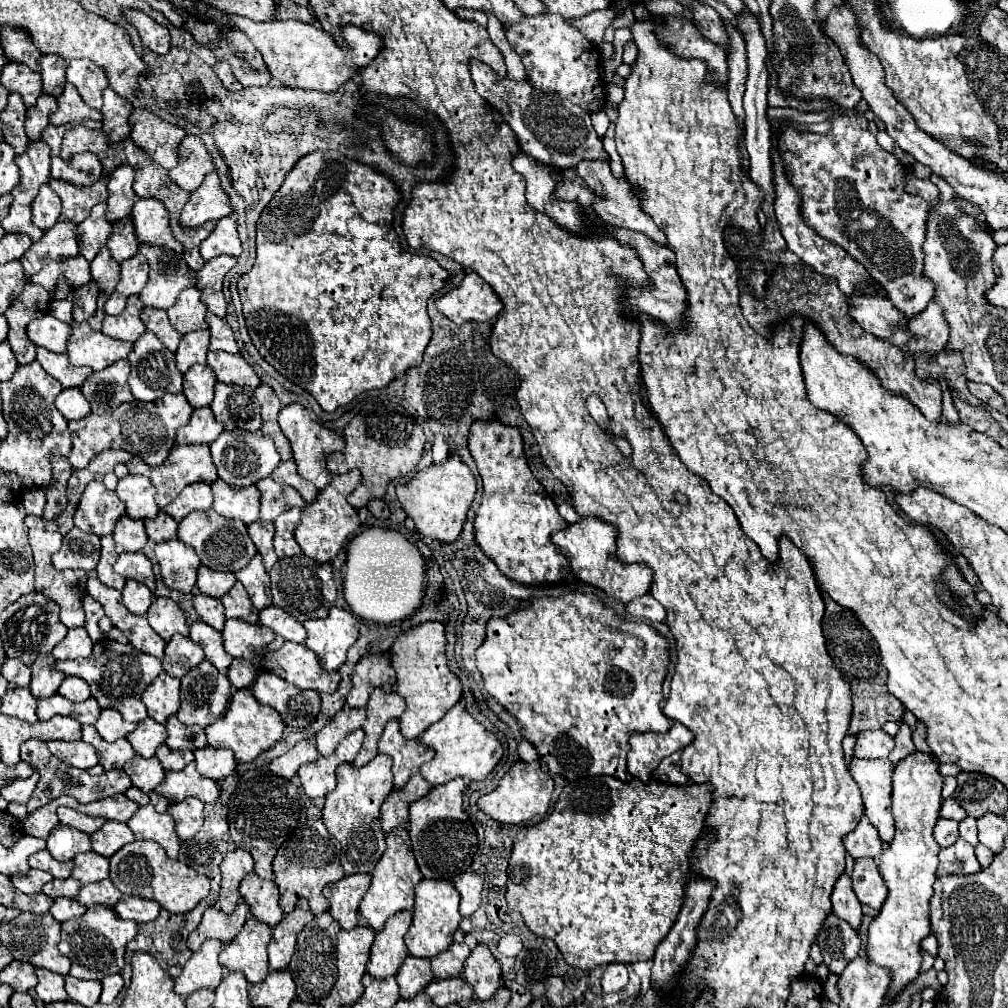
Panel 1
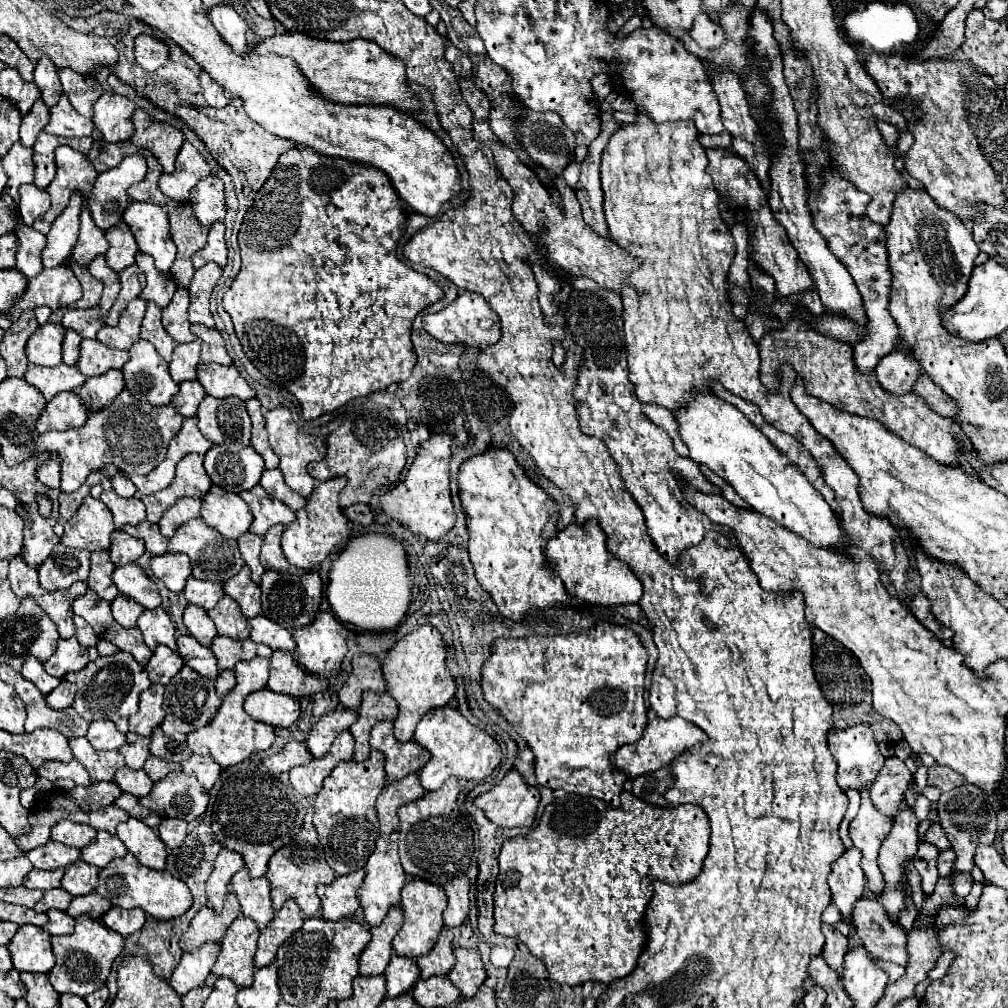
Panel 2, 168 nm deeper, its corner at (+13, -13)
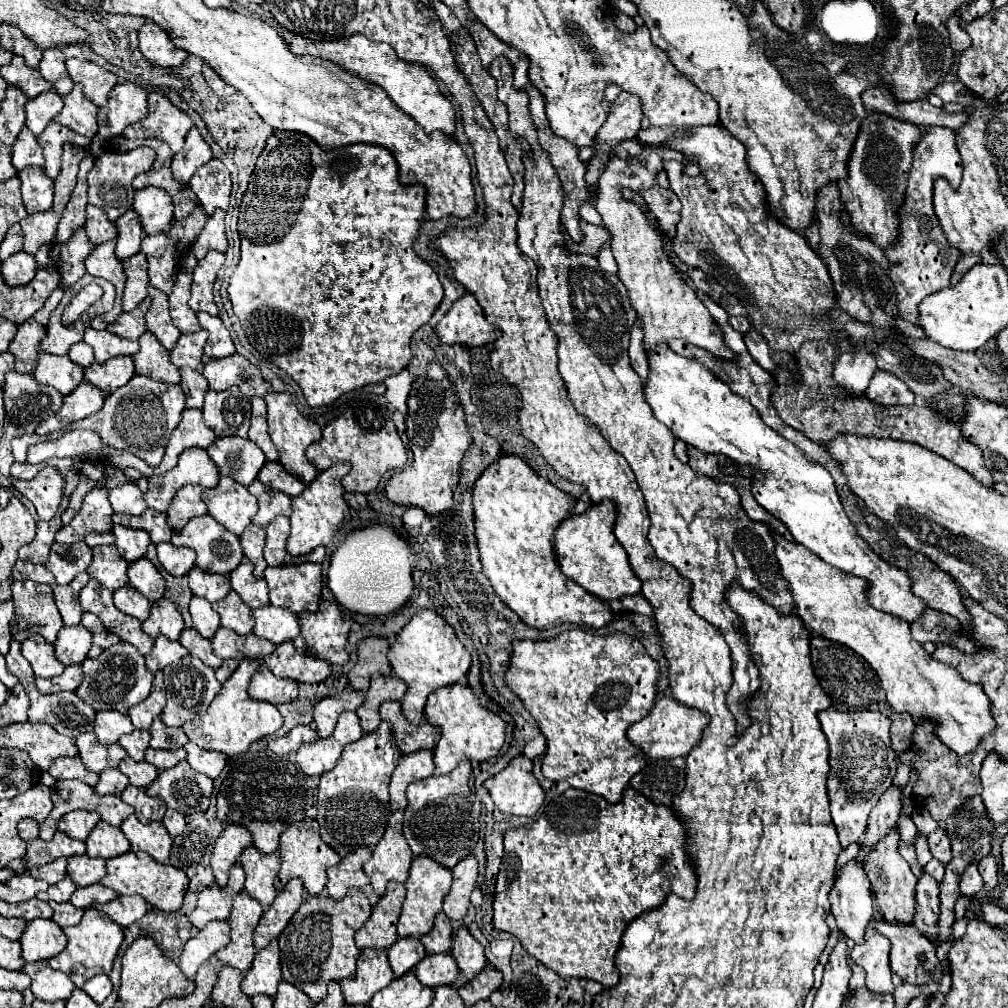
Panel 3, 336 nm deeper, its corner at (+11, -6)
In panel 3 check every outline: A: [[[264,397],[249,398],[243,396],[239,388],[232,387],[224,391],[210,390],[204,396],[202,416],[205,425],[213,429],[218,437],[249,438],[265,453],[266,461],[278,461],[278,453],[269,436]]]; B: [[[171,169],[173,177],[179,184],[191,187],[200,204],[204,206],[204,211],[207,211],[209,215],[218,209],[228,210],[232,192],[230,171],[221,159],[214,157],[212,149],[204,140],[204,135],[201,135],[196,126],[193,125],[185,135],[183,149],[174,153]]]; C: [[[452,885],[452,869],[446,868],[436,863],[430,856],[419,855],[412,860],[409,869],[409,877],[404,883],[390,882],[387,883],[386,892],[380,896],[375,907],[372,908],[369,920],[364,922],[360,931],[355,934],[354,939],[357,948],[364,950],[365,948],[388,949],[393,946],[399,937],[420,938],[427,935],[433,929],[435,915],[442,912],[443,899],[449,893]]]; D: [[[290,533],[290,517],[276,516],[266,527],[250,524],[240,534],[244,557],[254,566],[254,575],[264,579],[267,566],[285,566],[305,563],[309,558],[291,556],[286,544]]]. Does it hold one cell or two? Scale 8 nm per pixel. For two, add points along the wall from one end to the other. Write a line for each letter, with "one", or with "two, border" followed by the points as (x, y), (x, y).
A: two, border (250, 398), (251, 414), (247, 432), (248, 436)
B: two, border (213, 157), (203, 163), (190, 176), (188, 184)
C: two, border (404, 883), (405, 897), (400, 906), (400, 913), (396, 923), (396, 931), (400, 936)
D: two, border (265, 527), (263, 557), (268, 564)

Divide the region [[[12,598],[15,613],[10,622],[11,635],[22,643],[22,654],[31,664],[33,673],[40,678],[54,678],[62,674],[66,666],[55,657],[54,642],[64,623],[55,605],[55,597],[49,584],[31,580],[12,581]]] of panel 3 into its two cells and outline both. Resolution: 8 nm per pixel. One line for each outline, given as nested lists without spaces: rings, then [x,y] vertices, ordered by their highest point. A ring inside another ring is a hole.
[[[18,580],[12,581],[11,590],[15,608],[10,622],[12,637],[22,643],[31,635],[41,635],[45,641],[54,644],[64,623],[51,586]]]
[[[31,635],[22,642],[22,654],[31,664],[34,675],[40,678],[54,678],[66,668],[55,657],[54,644],[45,641],[41,635]]]

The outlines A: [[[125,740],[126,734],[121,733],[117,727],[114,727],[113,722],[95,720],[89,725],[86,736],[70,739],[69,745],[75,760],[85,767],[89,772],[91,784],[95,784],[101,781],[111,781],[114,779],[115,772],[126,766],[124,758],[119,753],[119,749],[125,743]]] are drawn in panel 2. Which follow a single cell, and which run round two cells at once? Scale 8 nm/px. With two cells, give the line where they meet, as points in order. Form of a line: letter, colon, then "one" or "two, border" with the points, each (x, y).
A: two, border (86, 736), (86, 740), (97, 750), (118, 750)

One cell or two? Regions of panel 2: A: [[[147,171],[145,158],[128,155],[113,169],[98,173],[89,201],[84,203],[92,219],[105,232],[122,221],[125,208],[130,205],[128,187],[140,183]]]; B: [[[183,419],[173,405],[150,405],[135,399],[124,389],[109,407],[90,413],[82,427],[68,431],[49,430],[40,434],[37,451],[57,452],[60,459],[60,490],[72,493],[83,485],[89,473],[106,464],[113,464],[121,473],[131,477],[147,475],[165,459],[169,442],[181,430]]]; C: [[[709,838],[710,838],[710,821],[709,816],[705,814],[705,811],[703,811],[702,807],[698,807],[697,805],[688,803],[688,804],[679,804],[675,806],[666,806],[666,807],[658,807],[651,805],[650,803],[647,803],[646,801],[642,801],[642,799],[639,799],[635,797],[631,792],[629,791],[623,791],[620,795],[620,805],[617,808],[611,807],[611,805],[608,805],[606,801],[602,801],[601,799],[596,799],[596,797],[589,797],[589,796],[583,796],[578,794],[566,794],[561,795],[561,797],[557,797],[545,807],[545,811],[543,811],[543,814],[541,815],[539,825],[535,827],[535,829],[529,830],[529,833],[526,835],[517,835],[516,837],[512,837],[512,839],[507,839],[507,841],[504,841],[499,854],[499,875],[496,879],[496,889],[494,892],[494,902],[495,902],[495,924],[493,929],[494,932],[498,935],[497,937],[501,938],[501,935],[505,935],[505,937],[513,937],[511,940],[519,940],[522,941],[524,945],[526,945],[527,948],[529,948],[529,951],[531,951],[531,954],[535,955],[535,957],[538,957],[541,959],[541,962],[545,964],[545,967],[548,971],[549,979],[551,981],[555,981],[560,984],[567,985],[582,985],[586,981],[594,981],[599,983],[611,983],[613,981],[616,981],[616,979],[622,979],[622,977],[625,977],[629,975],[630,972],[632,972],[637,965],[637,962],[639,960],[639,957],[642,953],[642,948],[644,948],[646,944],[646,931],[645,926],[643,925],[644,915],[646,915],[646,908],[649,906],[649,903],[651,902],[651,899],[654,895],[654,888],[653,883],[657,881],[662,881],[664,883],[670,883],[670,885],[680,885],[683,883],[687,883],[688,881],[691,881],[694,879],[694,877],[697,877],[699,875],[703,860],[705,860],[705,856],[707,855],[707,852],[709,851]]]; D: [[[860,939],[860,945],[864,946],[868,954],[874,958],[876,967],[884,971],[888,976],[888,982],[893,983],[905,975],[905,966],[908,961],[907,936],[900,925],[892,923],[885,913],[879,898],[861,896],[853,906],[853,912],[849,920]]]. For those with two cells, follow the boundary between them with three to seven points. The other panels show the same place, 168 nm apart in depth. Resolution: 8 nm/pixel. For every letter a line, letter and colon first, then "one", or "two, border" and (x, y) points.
A: one
B: one
C: one
D: two, border (874, 958), (882, 958), (904, 966)

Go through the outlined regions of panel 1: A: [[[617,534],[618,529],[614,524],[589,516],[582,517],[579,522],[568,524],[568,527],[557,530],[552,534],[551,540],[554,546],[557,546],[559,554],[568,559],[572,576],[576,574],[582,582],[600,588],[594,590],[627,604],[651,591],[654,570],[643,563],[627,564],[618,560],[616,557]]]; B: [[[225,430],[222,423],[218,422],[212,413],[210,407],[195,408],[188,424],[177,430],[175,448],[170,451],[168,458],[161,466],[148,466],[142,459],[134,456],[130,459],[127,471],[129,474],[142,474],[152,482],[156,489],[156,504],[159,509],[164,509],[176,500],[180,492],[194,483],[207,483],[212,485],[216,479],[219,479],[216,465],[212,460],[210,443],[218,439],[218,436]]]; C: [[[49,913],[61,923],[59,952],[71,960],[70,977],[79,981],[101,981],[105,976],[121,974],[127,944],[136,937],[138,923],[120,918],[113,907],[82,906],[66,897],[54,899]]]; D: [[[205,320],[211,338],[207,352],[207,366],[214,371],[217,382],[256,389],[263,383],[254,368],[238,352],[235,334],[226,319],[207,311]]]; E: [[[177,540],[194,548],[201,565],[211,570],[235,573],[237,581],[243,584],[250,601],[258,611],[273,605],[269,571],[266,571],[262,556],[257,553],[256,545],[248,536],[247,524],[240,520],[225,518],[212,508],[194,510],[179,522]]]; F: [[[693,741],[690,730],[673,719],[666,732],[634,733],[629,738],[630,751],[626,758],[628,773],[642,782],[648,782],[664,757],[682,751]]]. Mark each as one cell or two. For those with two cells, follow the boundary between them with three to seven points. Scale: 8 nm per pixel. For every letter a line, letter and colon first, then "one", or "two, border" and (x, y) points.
A: one
B: two, border (175, 445), (199, 442), (209, 445)
C: two, border (87, 907), (81, 915), (61, 923)
D: two, border (209, 351), (220, 350), (238, 354)
E: two, border (257, 553), (247, 564), (234, 572)
F: one

